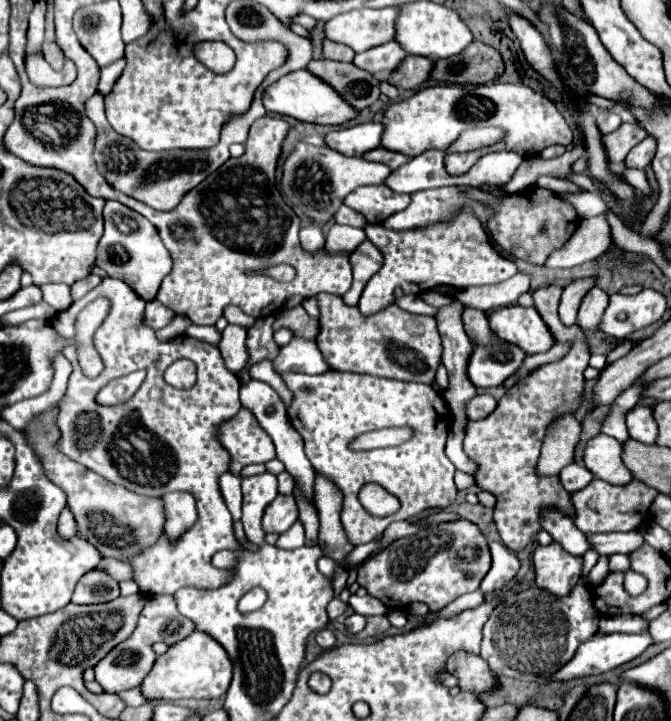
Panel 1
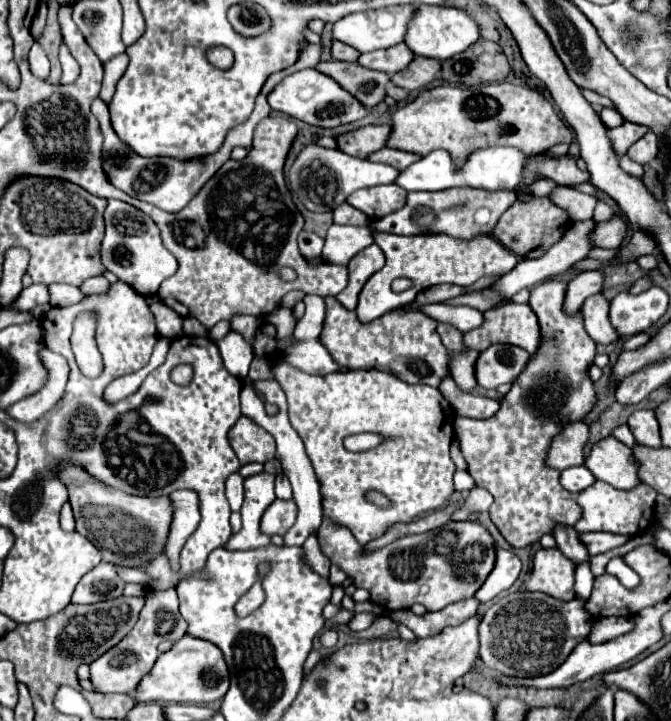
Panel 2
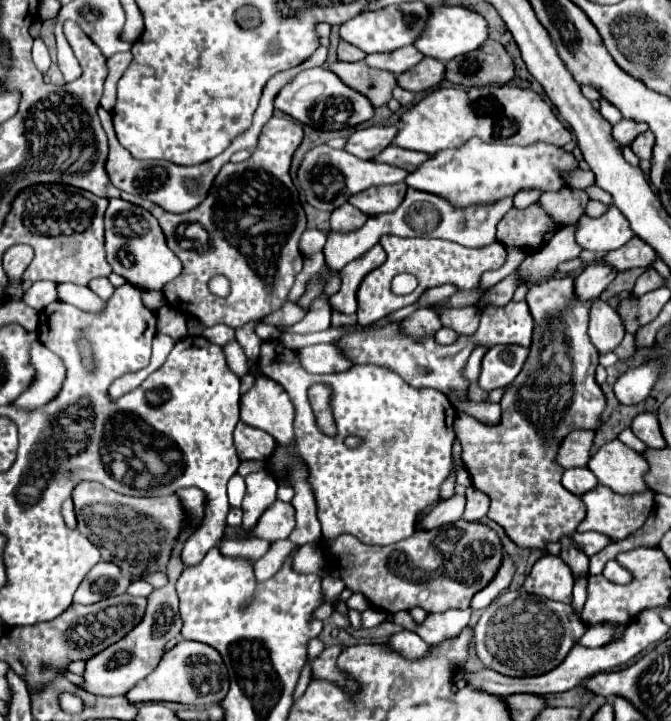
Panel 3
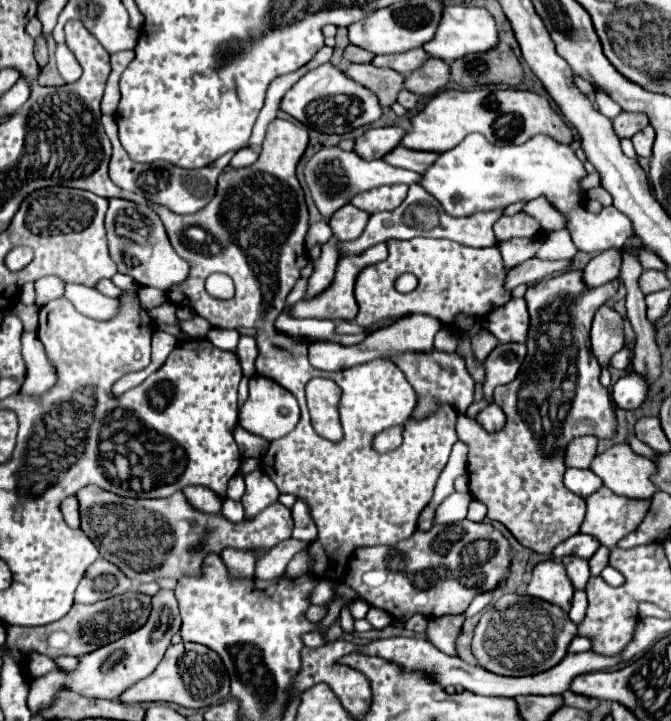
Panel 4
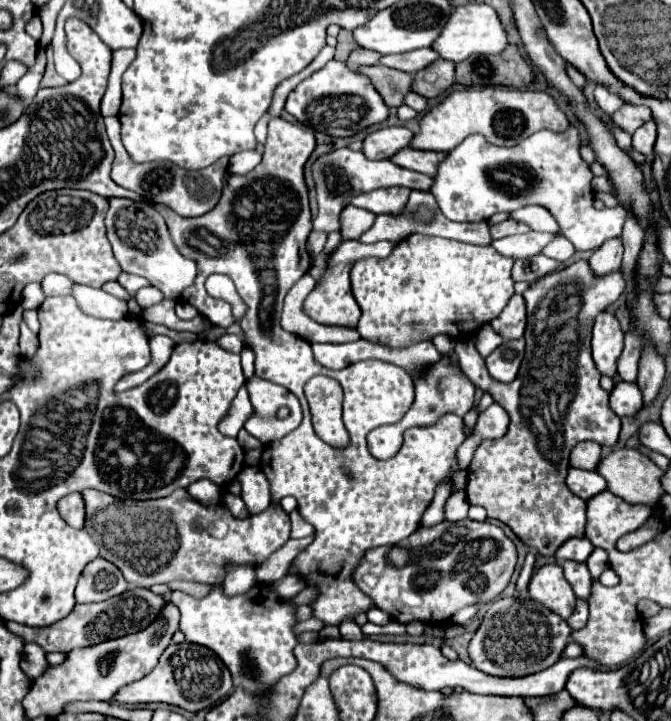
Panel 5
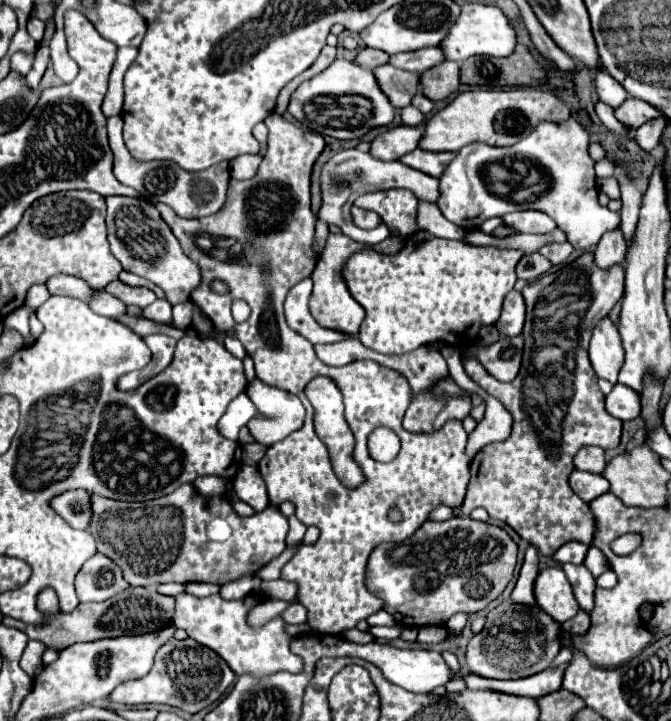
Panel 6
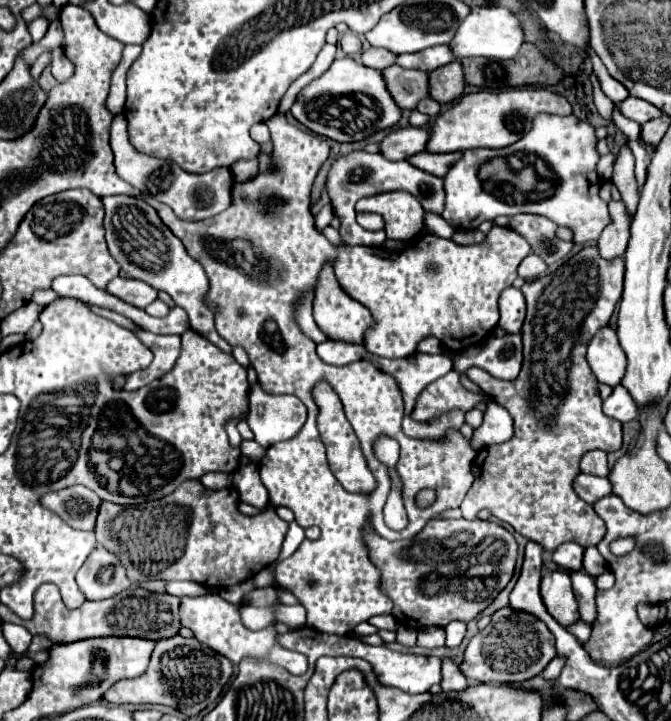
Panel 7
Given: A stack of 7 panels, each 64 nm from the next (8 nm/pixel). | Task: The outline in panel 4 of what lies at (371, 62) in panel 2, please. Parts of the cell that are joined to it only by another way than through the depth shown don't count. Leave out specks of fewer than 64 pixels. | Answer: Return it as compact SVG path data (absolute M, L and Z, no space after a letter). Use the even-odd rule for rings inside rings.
M416 48L416 50L408 50L402 54L388 54L388 56L376 56L372 60L374 66L382 66L382 68L392 68L404 76L408 76L410 72L414 72L416 68L420 68L426 60L428 60L428 52L424 48Z

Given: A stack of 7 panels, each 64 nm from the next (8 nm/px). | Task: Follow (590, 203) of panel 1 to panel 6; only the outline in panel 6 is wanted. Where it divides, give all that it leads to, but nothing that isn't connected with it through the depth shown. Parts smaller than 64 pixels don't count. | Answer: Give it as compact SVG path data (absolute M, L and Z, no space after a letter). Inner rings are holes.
M524 210L524 212L512 212L502 216L502 222L506 226L514 226L520 234L548 234L554 230L554 222L544 212L536 210Z

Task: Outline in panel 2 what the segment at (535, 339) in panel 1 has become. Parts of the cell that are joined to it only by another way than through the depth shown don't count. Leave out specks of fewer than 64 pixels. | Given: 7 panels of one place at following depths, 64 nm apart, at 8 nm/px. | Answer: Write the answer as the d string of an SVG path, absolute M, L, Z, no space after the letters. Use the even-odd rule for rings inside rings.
M506 302L484 312L480 328L464 334L464 348L484 350L488 344L514 344L534 354L540 344L540 326L528 304Z

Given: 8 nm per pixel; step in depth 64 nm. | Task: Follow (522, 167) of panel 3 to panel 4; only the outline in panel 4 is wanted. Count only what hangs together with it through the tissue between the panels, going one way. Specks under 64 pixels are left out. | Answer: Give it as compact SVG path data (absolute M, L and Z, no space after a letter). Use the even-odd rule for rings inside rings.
M470 134L456 148L440 154L440 158L426 170L420 184L424 190L428 190L442 204L446 214L456 216L456 218L472 216L476 212L500 210L500 208L506 208L514 202L530 202L538 196L546 196L550 200L550 204L558 212L562 212L562 216L566 218L566 228L568 228L572 242L576 244L578 250L602 252L604 248L622 248L624 242L632 236L632 224L630 224L628 216L624 216L614 206L602 208L602 212L598 212L598 214L586 210L586 206L584 206L586 192L580 184L586 174L588 172L584 170L584 164L578 160L578 156L570 148L570 144L560 144L560 142L552 140L550 136L536 134L532 140L528 140L526 144L520 144L520 146L494 146L484 136Z

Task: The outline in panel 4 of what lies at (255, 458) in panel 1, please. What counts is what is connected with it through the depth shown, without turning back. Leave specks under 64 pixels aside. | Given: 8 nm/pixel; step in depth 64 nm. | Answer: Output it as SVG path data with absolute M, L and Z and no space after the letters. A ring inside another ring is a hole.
M236 426L234 440L236 440L244 458L260 458L268 450L268 442L264 438L246 432L242 426Z

